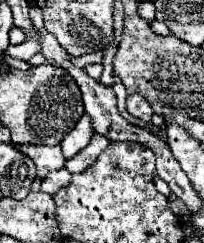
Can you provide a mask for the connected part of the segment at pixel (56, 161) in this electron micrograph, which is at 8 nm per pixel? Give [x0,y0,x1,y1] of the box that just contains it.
[16,145,66,179]

